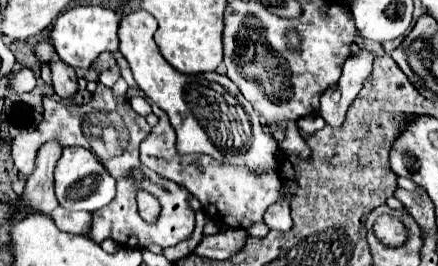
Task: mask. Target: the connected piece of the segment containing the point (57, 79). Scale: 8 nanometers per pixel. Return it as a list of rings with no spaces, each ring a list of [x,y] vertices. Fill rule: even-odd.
[[[59,58],[51,62],[51,82],[59,98],[71,98],[77,92],[75,70]]]

